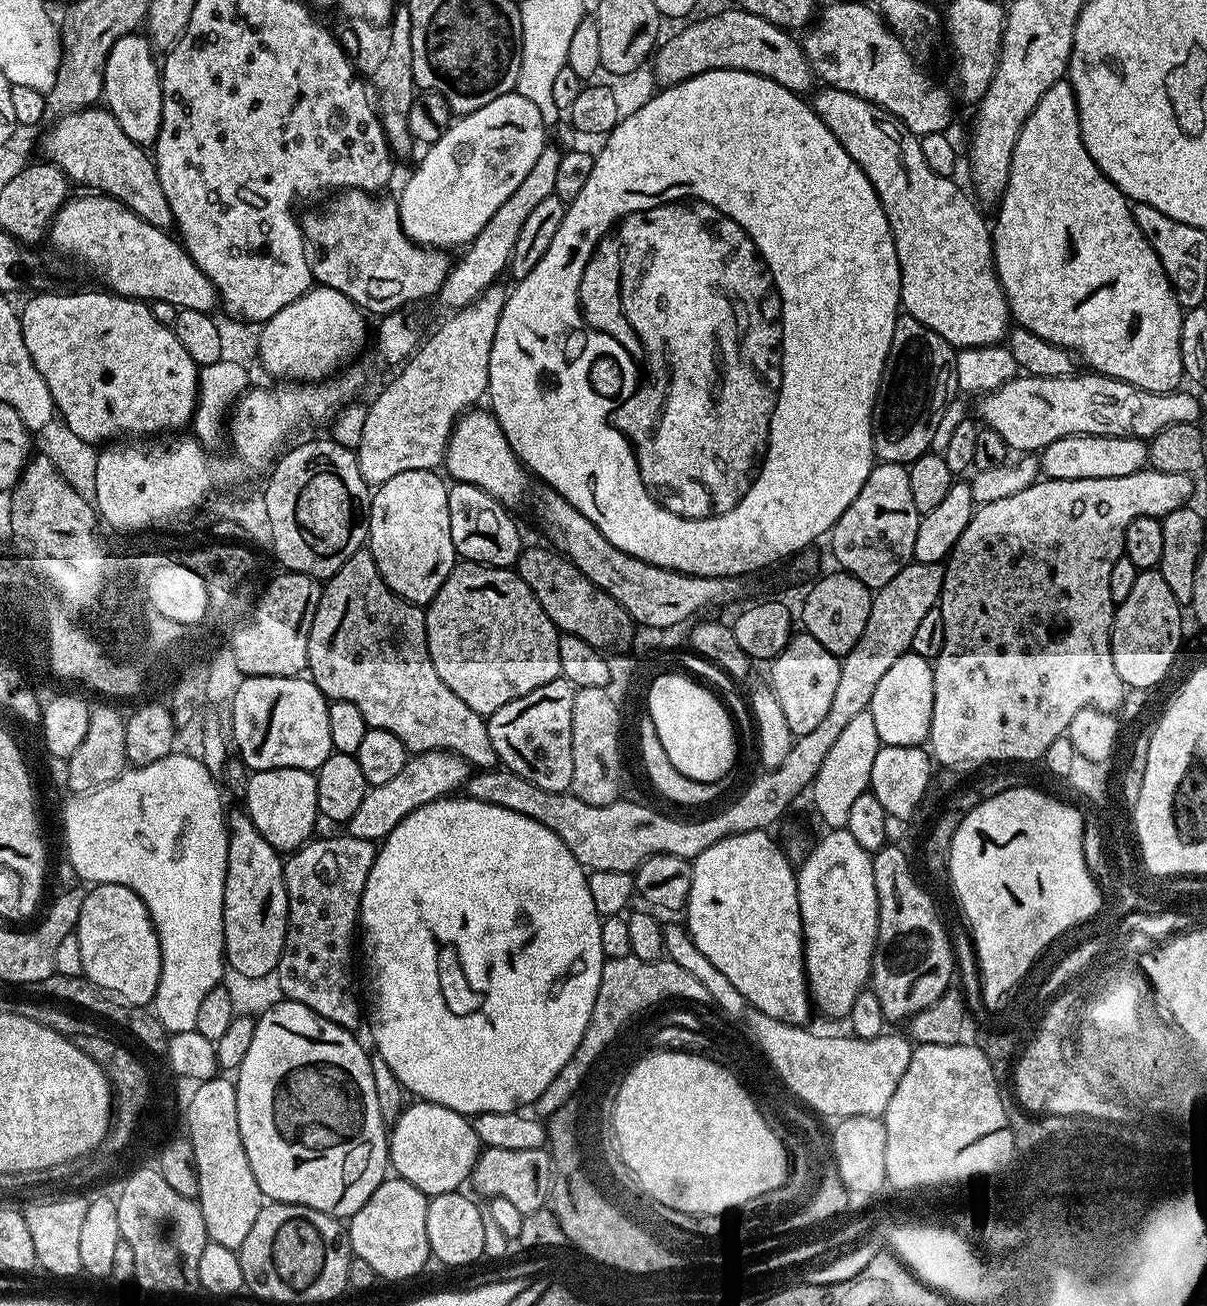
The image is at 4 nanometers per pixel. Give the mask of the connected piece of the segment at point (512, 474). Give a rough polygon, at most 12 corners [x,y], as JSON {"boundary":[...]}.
{"boundary":[[491,411],[452,427],[443,467],[505,506],[533,477]]}

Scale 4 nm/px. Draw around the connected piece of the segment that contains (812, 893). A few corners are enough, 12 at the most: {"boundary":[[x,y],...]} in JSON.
{"boundary":[[828,830],[796,872],[811,999],[847,1017],[869,983],[873,857]]}

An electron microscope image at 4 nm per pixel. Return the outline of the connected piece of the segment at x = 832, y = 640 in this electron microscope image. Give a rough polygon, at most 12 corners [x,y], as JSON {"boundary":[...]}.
{"boundary":[[850,573],[821,575],[803,631],[842,658],[862,638],[873,593]]}

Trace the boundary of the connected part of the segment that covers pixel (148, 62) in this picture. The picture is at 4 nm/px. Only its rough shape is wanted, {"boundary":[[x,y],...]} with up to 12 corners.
{"boundary":[[128,33],[108,54],[104,104],[126,136],[161,130],[151,41]]}

